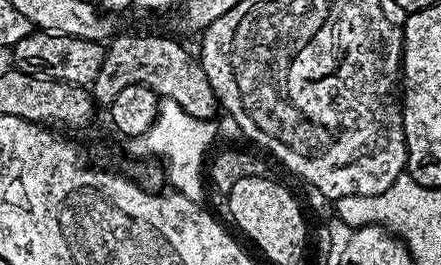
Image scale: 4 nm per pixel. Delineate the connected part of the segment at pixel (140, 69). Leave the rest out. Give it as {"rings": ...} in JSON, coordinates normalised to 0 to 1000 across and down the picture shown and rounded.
{"rings":[[[270,128],[249,147],[234,208],[229,272],[220,272],[202,336],[222,396],[247,408],[256,374],[281,332],[320,317],[342,336],[363,374],[397,385],[429,438],[485,449],[488,415],[499,411],[497,370],[483,347],[483,317],[460,268],[460,242],[440,200],[433,204],[397,143],[370,128]]]}

